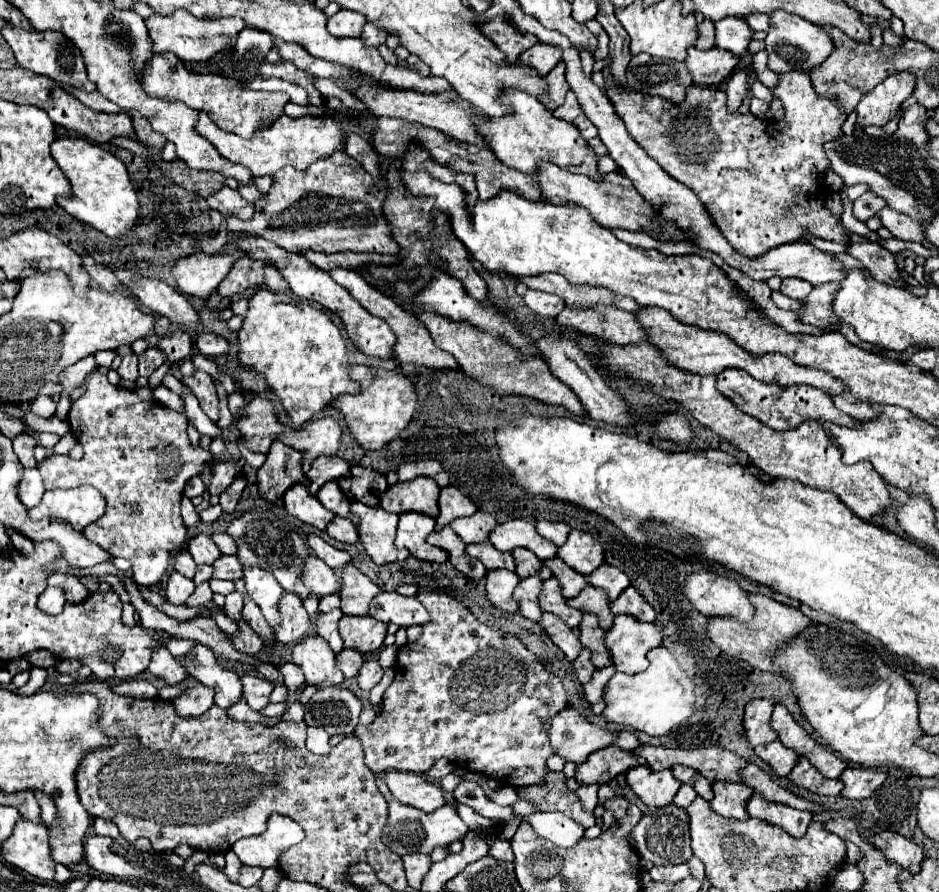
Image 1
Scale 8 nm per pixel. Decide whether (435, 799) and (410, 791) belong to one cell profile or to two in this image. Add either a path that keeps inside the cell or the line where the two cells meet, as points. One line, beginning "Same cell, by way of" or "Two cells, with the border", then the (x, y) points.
Same cell, by way of (422, 801)

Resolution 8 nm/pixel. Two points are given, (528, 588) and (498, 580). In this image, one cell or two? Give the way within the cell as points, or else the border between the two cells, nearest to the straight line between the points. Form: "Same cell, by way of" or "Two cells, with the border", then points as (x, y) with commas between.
Two cells, with the border (518, 612), (518, 603), (513, 599), (512, 594), (513, 591), (517, 588), (517, 585), (520, 583), (520, 580)

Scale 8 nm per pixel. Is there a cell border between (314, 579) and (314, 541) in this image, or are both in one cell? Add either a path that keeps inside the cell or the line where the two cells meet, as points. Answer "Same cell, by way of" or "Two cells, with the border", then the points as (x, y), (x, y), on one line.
Two cells, with the border (311, 553), (314, 553), (317, 557), (319, 557), (319, 559), (325, 561), (325, 563), (327, 563), (327, 565), (329, 565), (331, 569), (339, 571)

